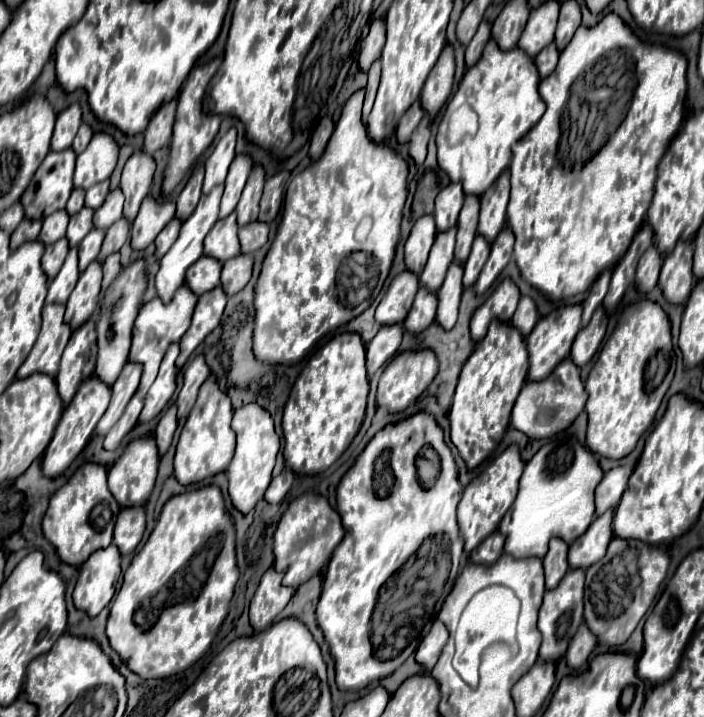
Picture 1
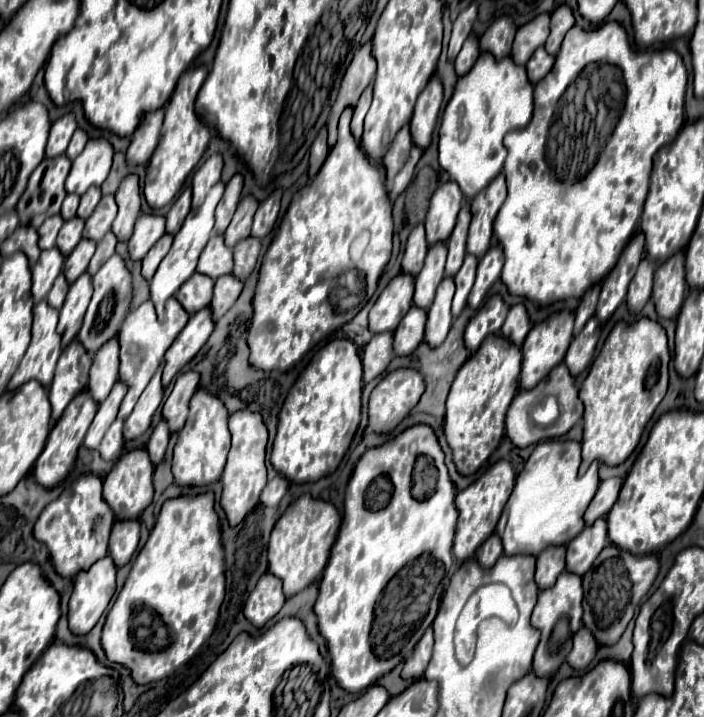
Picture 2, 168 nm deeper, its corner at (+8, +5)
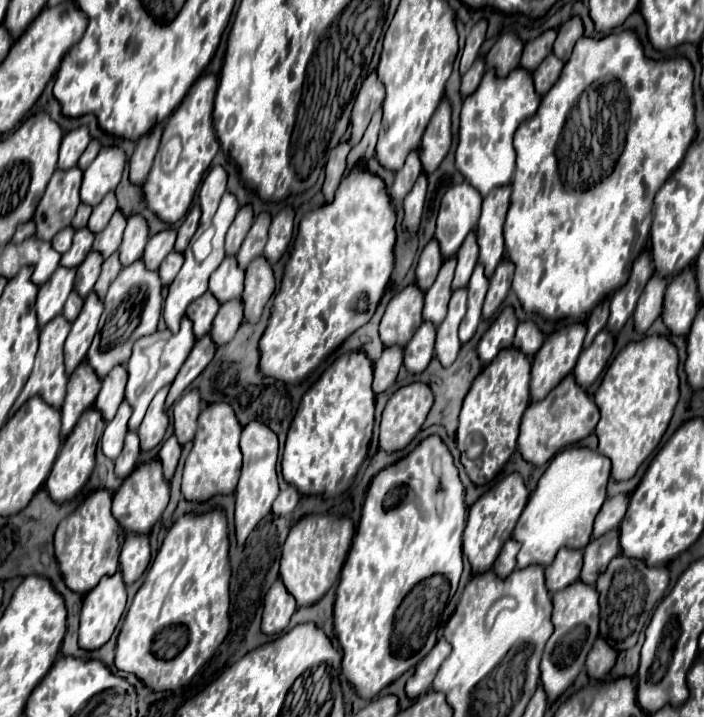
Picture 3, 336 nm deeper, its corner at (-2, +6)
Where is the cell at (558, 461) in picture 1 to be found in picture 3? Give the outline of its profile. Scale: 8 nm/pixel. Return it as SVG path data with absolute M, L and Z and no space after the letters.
M570 446L560 450L548 464L546 472L542 474L538 488L532 492L516 528L514 528L514 540L520 542L520 554L518 554L518 568L526 568L530 564L550 566L554 562L554 556L560 548L584 548L590 542L592 536L592 524L596 514L600 512L604 500L606 500L606 484L610 480L610 460L598 452L592 452L584 446Z

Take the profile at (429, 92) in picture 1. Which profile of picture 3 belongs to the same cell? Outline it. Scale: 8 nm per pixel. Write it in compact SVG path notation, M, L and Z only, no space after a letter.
M444 98L438 106L438 110L434 112L424 138L422 138L422 146L420 146L420 158L422 158L422 168L426 170L426 174L432 174L440 162L444 160L444 156L448 154L452 146L452 132L450 132L450 104Z

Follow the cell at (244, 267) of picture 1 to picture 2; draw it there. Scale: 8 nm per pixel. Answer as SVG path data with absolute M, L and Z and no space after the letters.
M222 275L220 279L216 279L214 297L212 297L212 303L210 303L214 321L218 317L222 317L234 305L240 291L242 291L242 283L240 283L240 279L236 279L236 275Z

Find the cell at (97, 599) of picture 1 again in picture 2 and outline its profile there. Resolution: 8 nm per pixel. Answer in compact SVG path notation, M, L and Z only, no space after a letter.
M110 555L98 559L88 571L74 577L74 591L70 597L70 629L76 635L88 633L116 591L116 565Z

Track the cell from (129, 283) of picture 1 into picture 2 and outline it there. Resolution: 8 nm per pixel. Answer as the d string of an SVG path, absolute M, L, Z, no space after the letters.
M112 337L94 355L88 389L92 397L100 403L108 397L116 381L118 381L118 337Z

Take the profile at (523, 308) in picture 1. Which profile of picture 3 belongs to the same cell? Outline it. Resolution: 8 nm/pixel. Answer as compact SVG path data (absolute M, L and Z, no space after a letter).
M534 322L518 324L516 338L514 338L514 348L522 350L526 356L532 358L542 348L542 342L544 342L544 334L536 328Z

